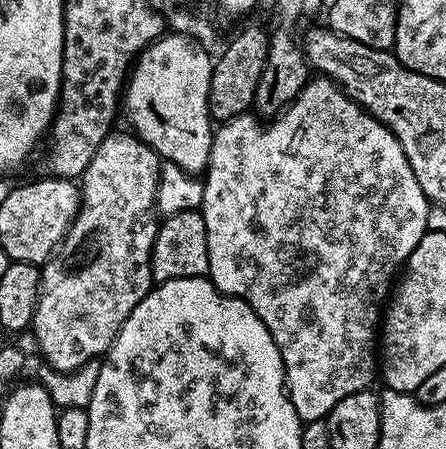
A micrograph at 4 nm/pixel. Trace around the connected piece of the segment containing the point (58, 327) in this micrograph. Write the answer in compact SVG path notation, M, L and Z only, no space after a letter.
M113 131L98 146L90 166L79 177L80 213L64 235L59 248L40 268L40 293L36 299L30 333L36 339L43 363L60 372L78 371L82 365L103 357L112 347L126 318L154 287L152 251L158 227L156 195L162 161L160 155L131 131Z

